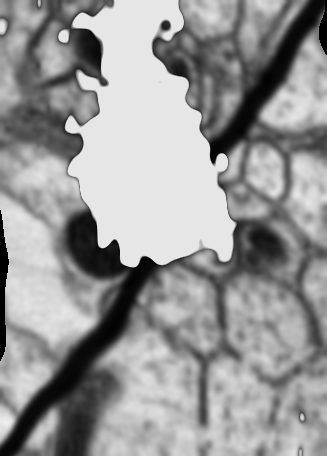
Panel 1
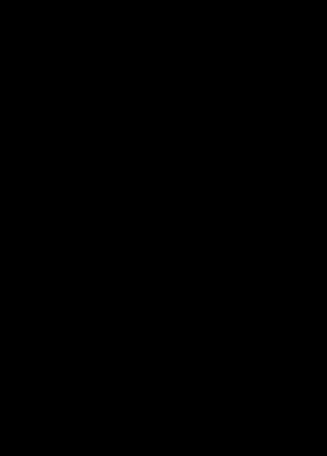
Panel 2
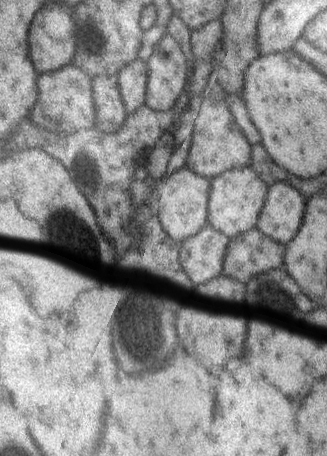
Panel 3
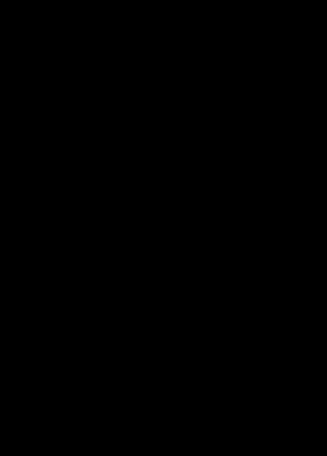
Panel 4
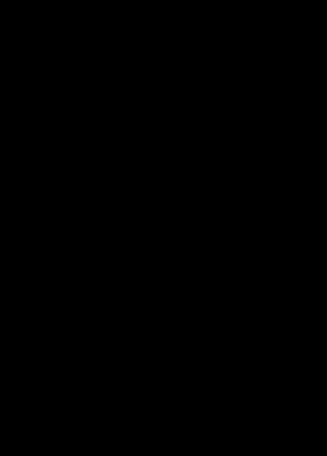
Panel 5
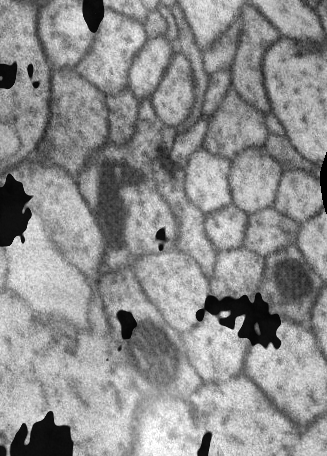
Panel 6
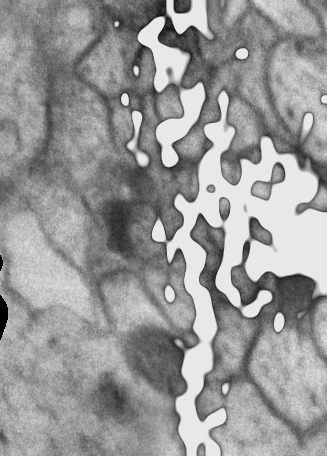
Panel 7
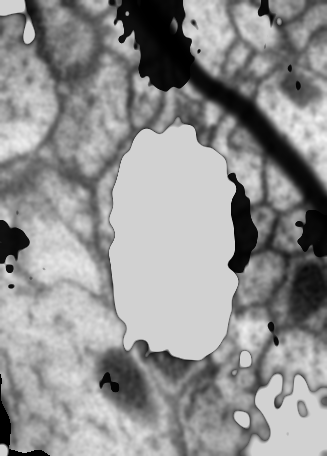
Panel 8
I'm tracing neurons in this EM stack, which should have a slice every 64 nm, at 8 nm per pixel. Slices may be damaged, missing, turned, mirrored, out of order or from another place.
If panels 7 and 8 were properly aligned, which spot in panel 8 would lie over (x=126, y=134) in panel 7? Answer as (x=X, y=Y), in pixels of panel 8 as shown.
(x=142, y=101)

